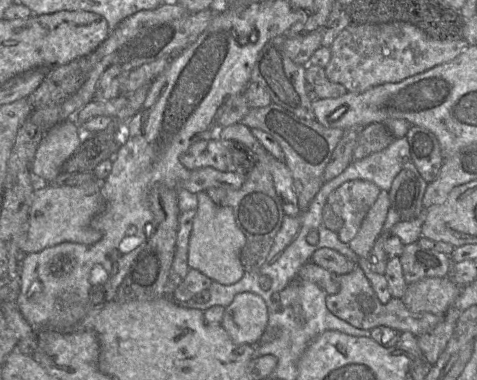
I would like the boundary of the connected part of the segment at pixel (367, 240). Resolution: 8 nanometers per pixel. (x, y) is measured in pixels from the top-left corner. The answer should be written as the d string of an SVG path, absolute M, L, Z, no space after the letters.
M381 190L376 201L367 212L356 236L348 243L359 257L367 259L376 239L381 235L383 225L391 207L389 193Z

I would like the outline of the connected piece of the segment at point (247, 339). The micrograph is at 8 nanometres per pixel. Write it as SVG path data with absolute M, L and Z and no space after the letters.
M238 293L225 307L221 325L236 344L255 345L268 324L268 308L259 295Z

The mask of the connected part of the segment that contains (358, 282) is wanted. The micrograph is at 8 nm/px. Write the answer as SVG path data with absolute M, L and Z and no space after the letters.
M358 265L347 274L336 275L336 280L339 284L339 291L336 294L327 295L326 306L335 316L356 328L370 331L375 327L385 326L400 332L410 332L418 337L432 330L443 320L443 316L412 312L398 298L392 297L386 304L381 303Z

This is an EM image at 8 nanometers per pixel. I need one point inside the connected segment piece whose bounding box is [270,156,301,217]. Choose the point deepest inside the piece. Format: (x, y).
(283, 182)

